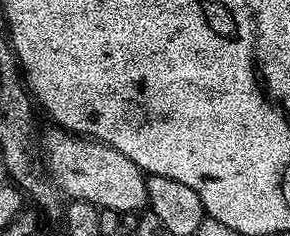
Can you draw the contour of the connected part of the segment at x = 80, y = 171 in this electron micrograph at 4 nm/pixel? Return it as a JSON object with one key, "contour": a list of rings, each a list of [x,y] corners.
{"contour":[[[50,128],[40,150],[44,155],[45,173],[49,181],[67,199],[91,202],[99,210],[114,210],[123,216],[129,216],[133,210],[141,211],[147,205],[147,175],[132,160],[128,160],[128,156],[116,152],[116,148],[61,128]]]}

